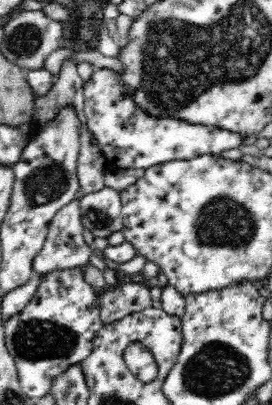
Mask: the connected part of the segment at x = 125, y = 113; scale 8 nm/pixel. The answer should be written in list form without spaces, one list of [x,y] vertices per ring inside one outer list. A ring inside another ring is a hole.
[[[102,64],[98,66],[89,80],[83,85],[84,112],[87,120],[87,128],[93,134],[97,145],[112,170],[139,168],[146,170],[150,165],[162,164],[169,160],[190,160],[202,155],[220,155],[229,148],[238,148],[242,143],[242,135],[215,126],[190,123],[176,117],[156,117],[150,115],[146,109],[138,107],[132,101],[132,92],[128,85],[122,85],[118,72],[106,68]]]

